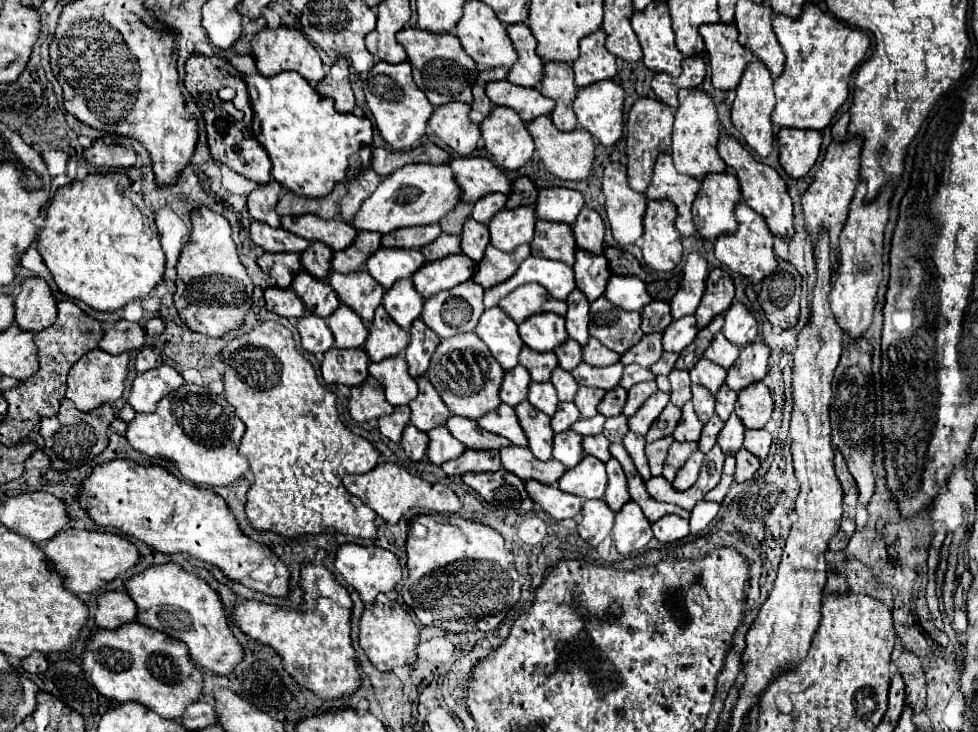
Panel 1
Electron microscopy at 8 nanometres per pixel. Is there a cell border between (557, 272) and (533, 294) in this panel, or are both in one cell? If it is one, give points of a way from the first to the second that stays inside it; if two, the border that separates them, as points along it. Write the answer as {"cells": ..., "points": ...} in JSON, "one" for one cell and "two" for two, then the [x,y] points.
{"cells":"two","points":[[498,306],[498,303],[508,293],[522,285],[533,282],[543,285],[552,297],[566,300]]}

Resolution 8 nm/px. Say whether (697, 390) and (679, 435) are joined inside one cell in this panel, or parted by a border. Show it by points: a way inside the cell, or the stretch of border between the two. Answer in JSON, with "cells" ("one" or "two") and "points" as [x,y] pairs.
{"cells":"two","points":[[691,401],[693,403],[698,419],[700,419],[700,421],[703,424]]}

